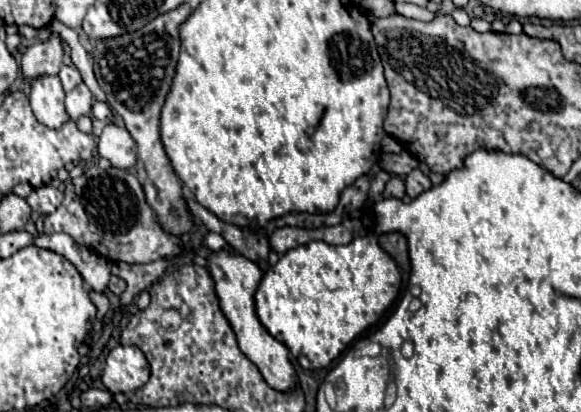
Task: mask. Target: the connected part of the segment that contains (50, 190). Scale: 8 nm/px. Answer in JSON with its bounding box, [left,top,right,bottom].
[27,185,63,215]

